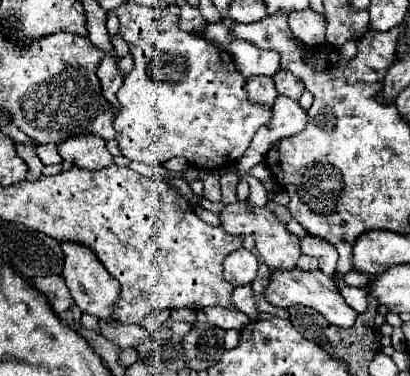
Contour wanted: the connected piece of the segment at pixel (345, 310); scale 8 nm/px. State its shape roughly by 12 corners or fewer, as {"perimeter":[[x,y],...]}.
{"perimeter":[[320,269],[270,271],[264,297],[288,309],[306,305],[336,327],[356,311]]}

